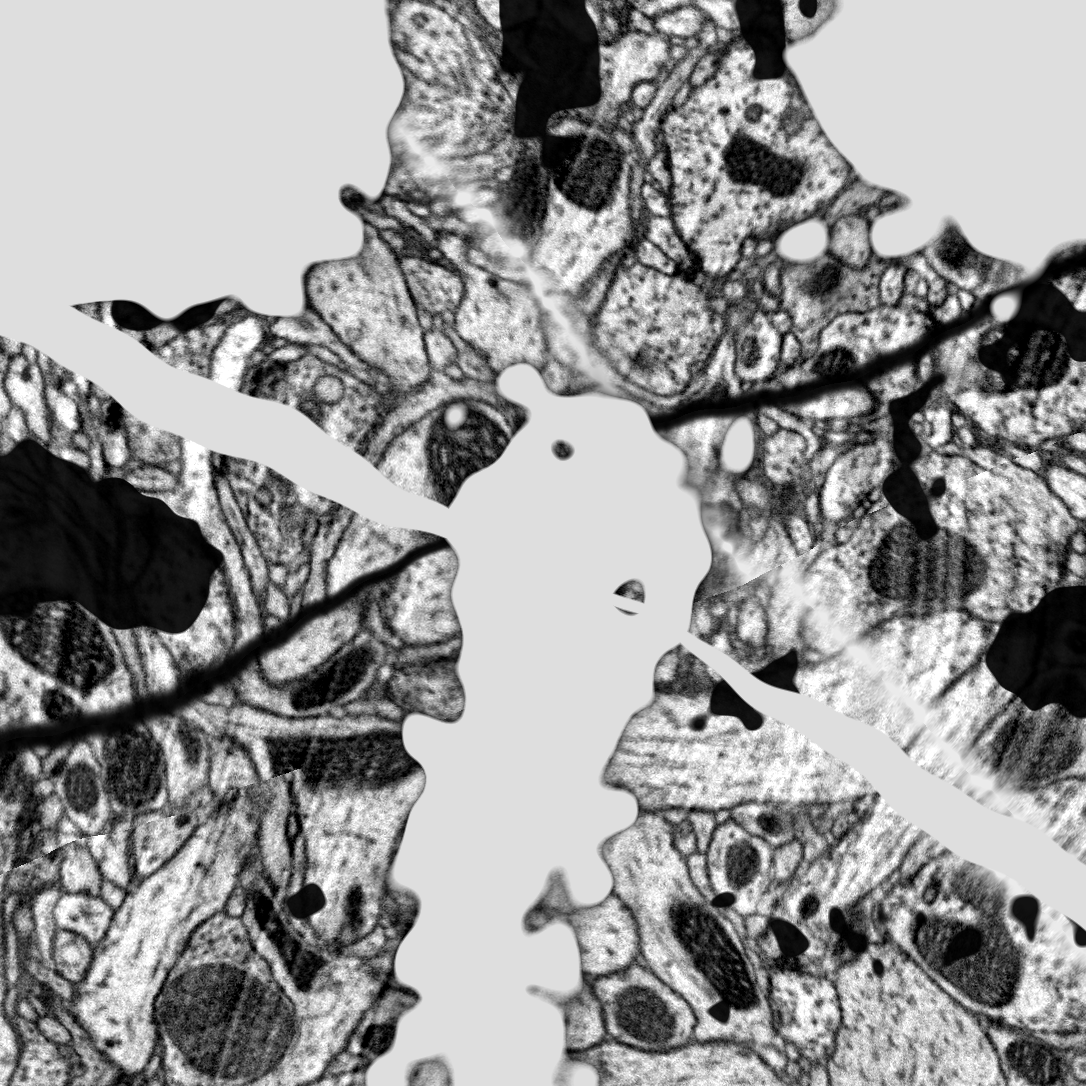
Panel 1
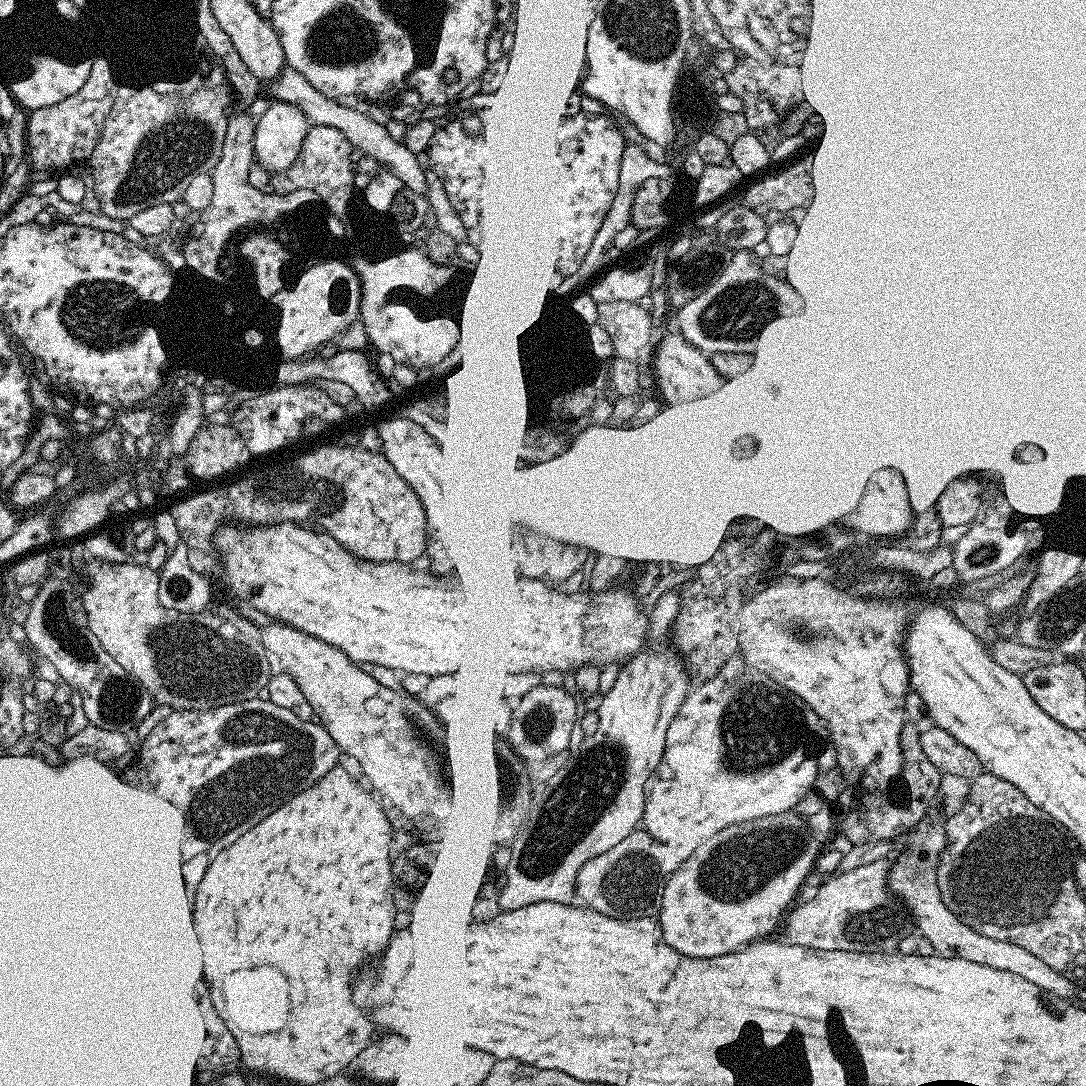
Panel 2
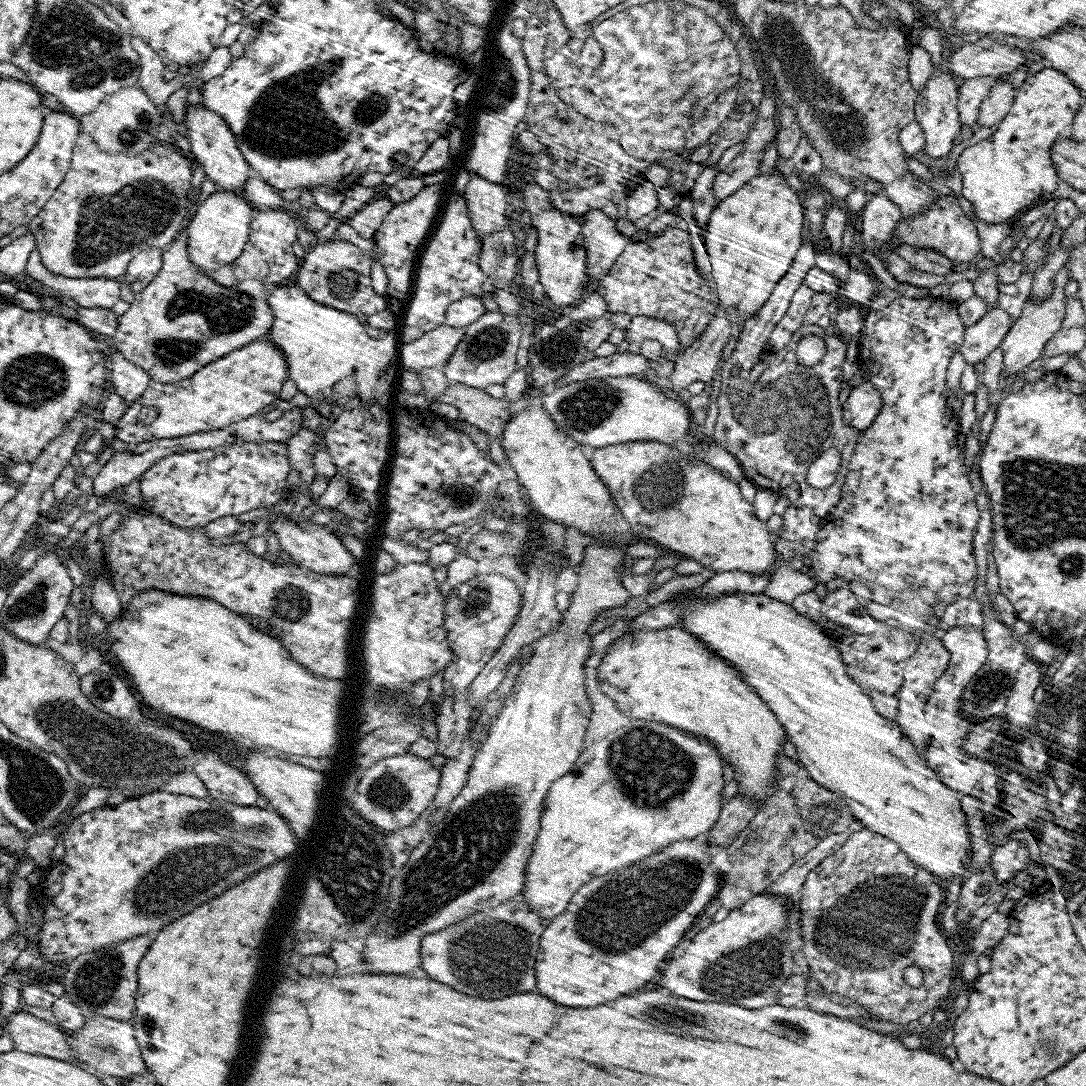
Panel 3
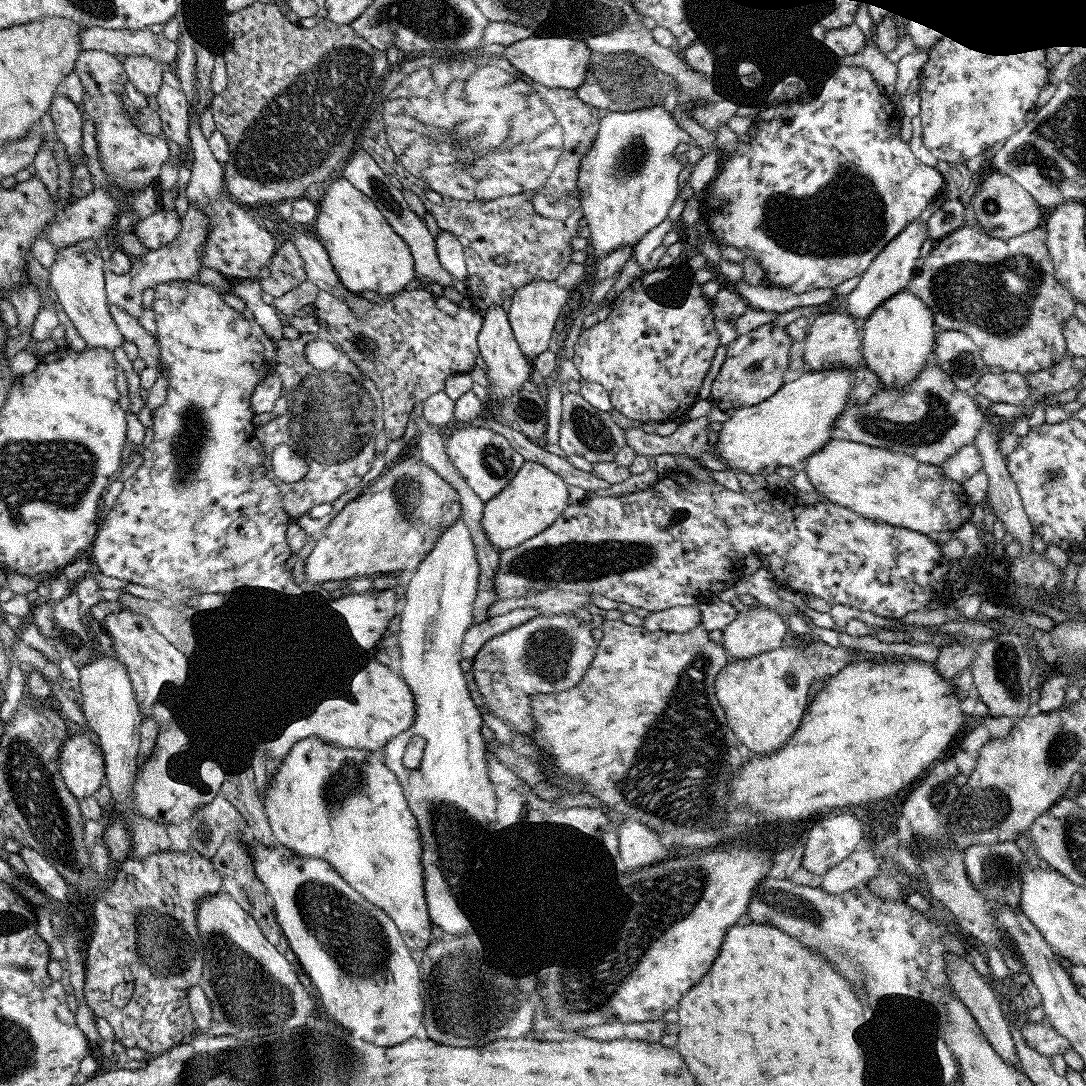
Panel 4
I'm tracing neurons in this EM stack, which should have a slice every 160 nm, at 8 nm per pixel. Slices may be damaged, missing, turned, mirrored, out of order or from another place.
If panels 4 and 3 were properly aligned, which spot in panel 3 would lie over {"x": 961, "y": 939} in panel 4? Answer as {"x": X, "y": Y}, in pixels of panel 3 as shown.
{"x": 63, "y": 838}

